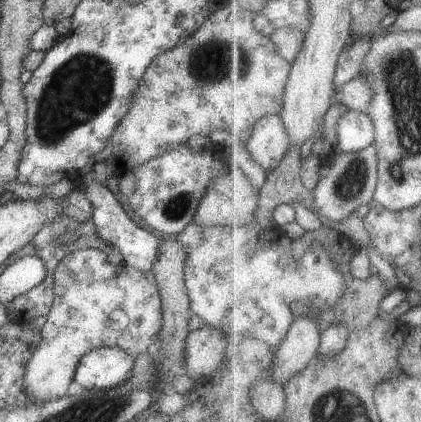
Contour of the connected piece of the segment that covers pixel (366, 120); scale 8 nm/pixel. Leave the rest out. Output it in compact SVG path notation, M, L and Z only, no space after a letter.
M349 109L338 125L339 146L346 153L365 151L377 142L377 128L373 117L356 109Z

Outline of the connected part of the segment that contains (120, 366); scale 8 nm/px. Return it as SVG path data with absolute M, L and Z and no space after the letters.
M96 347L79 362L74 380L87 390L108 391L130 378L135 356L116 347Z

